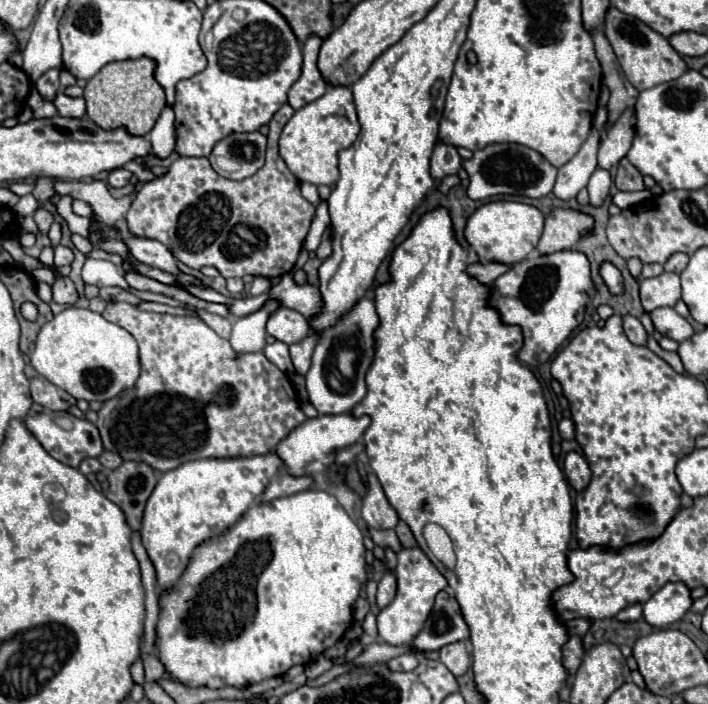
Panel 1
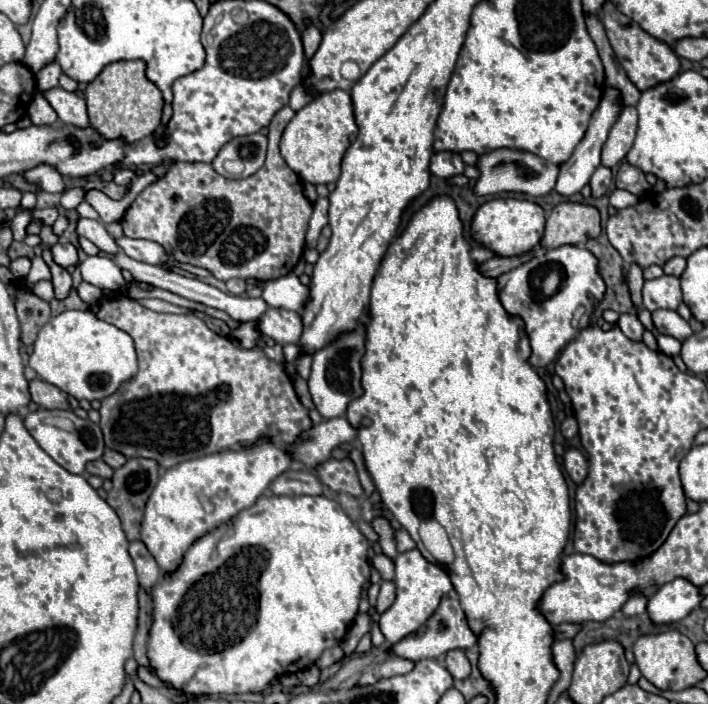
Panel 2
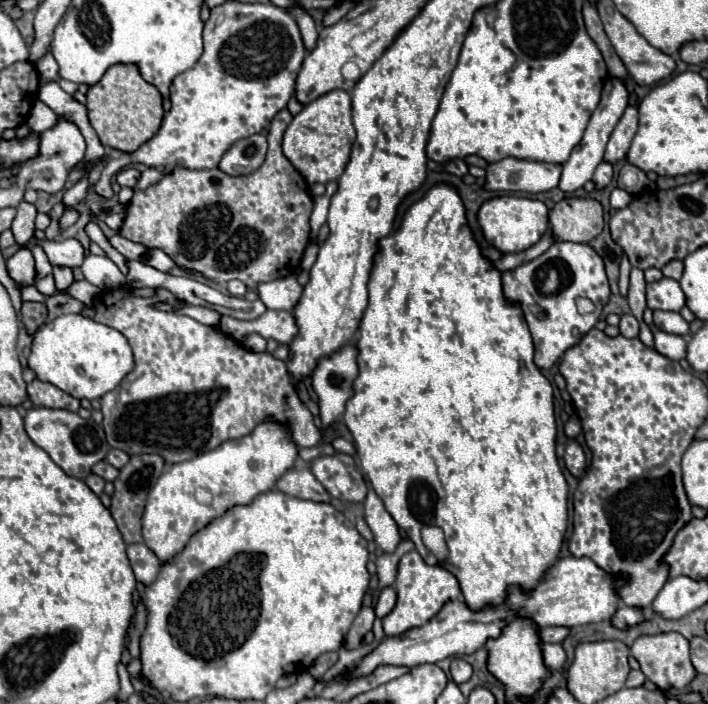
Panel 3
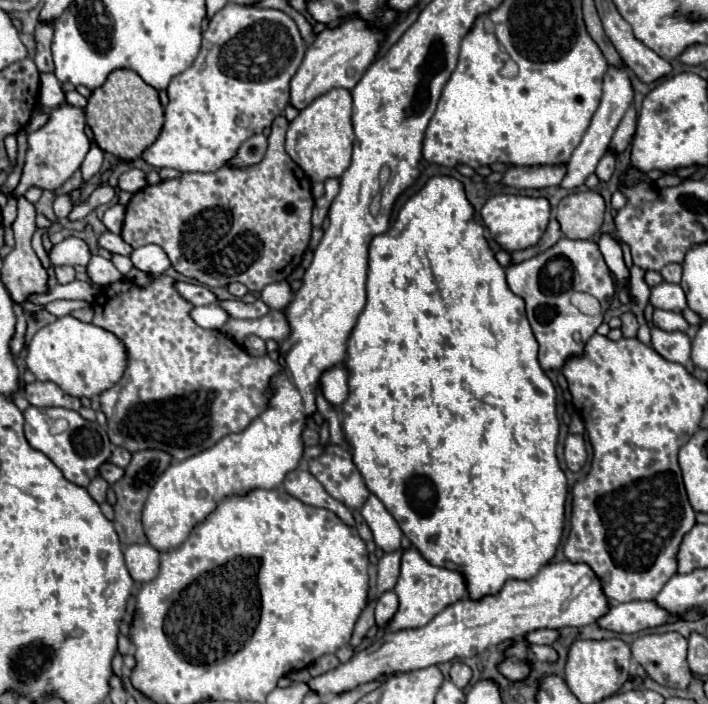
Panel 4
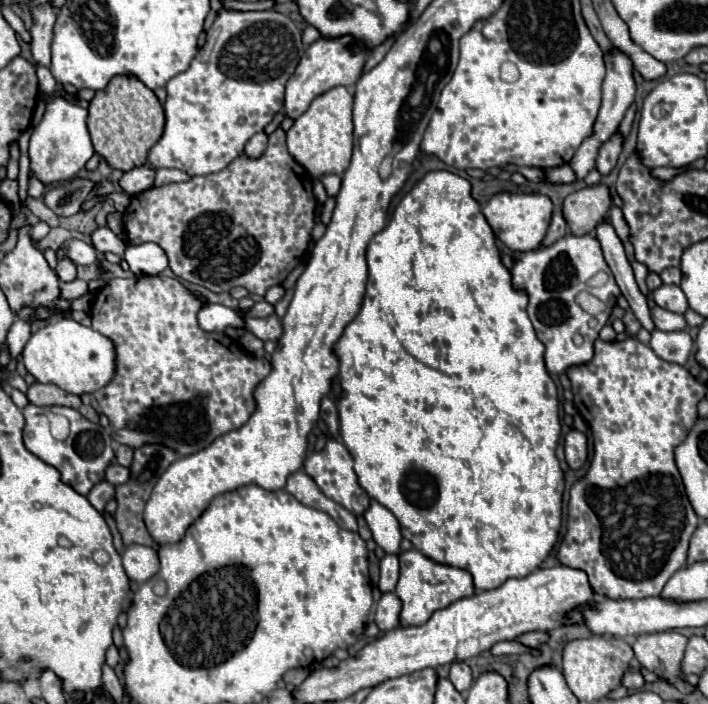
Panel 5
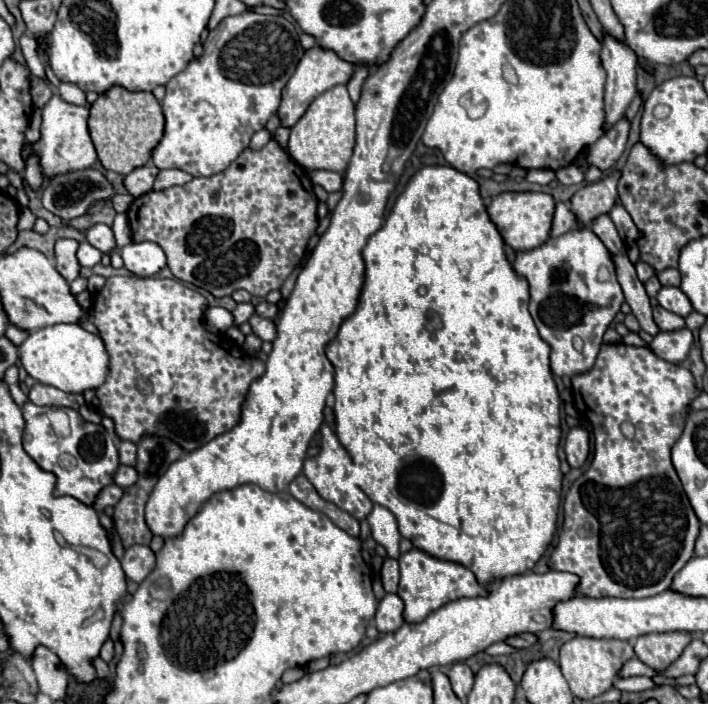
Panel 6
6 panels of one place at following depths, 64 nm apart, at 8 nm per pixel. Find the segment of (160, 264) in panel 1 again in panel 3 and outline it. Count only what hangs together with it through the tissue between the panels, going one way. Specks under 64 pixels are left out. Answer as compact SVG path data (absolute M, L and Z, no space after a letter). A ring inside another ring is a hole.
M114 234L114 236L110 236L108 240L110 240L110 244L112 244L122 256L126 256L128 260L140 260L140 256L142 256L144 250L146 250L146 246L134 244L134 242L126 240L126 238L120 236L120 234Z

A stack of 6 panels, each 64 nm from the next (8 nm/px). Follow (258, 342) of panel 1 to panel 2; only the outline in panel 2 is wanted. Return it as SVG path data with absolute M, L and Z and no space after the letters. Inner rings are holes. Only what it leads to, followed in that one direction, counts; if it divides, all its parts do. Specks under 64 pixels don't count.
M242 322L242 326L230 334L232 342L240 348L256 348L256 340L258 340L260 332L254 326L256 326L256 322Z

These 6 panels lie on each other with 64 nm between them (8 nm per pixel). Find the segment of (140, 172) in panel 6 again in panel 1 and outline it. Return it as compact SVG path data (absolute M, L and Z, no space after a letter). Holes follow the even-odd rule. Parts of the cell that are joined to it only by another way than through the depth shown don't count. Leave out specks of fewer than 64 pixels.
M118 168L118 170L112 170L112 172L110 172L108 182L110 182L110 186L120 188L120 186L126 186L126 184L130 182L130 178L132 178L132 172L128 172L128 170L124 170L124 168Z

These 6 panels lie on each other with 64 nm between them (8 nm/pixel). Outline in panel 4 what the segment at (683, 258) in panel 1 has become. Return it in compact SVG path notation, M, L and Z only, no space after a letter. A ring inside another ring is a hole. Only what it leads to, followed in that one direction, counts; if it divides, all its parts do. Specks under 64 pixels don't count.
M668 264L668 266L662 268L660 274L662 274L662 278L664 278L666 282L678 284L678 282L680 282L680 276L682 276L682 266L680 266L680 264Z

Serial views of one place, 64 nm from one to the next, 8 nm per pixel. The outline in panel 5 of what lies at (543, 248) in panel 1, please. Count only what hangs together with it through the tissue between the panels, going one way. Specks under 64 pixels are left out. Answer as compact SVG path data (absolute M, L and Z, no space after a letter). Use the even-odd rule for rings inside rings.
M596 184L572 192L564 200L564 218L576 236L590 234L612 206L610 186Z

